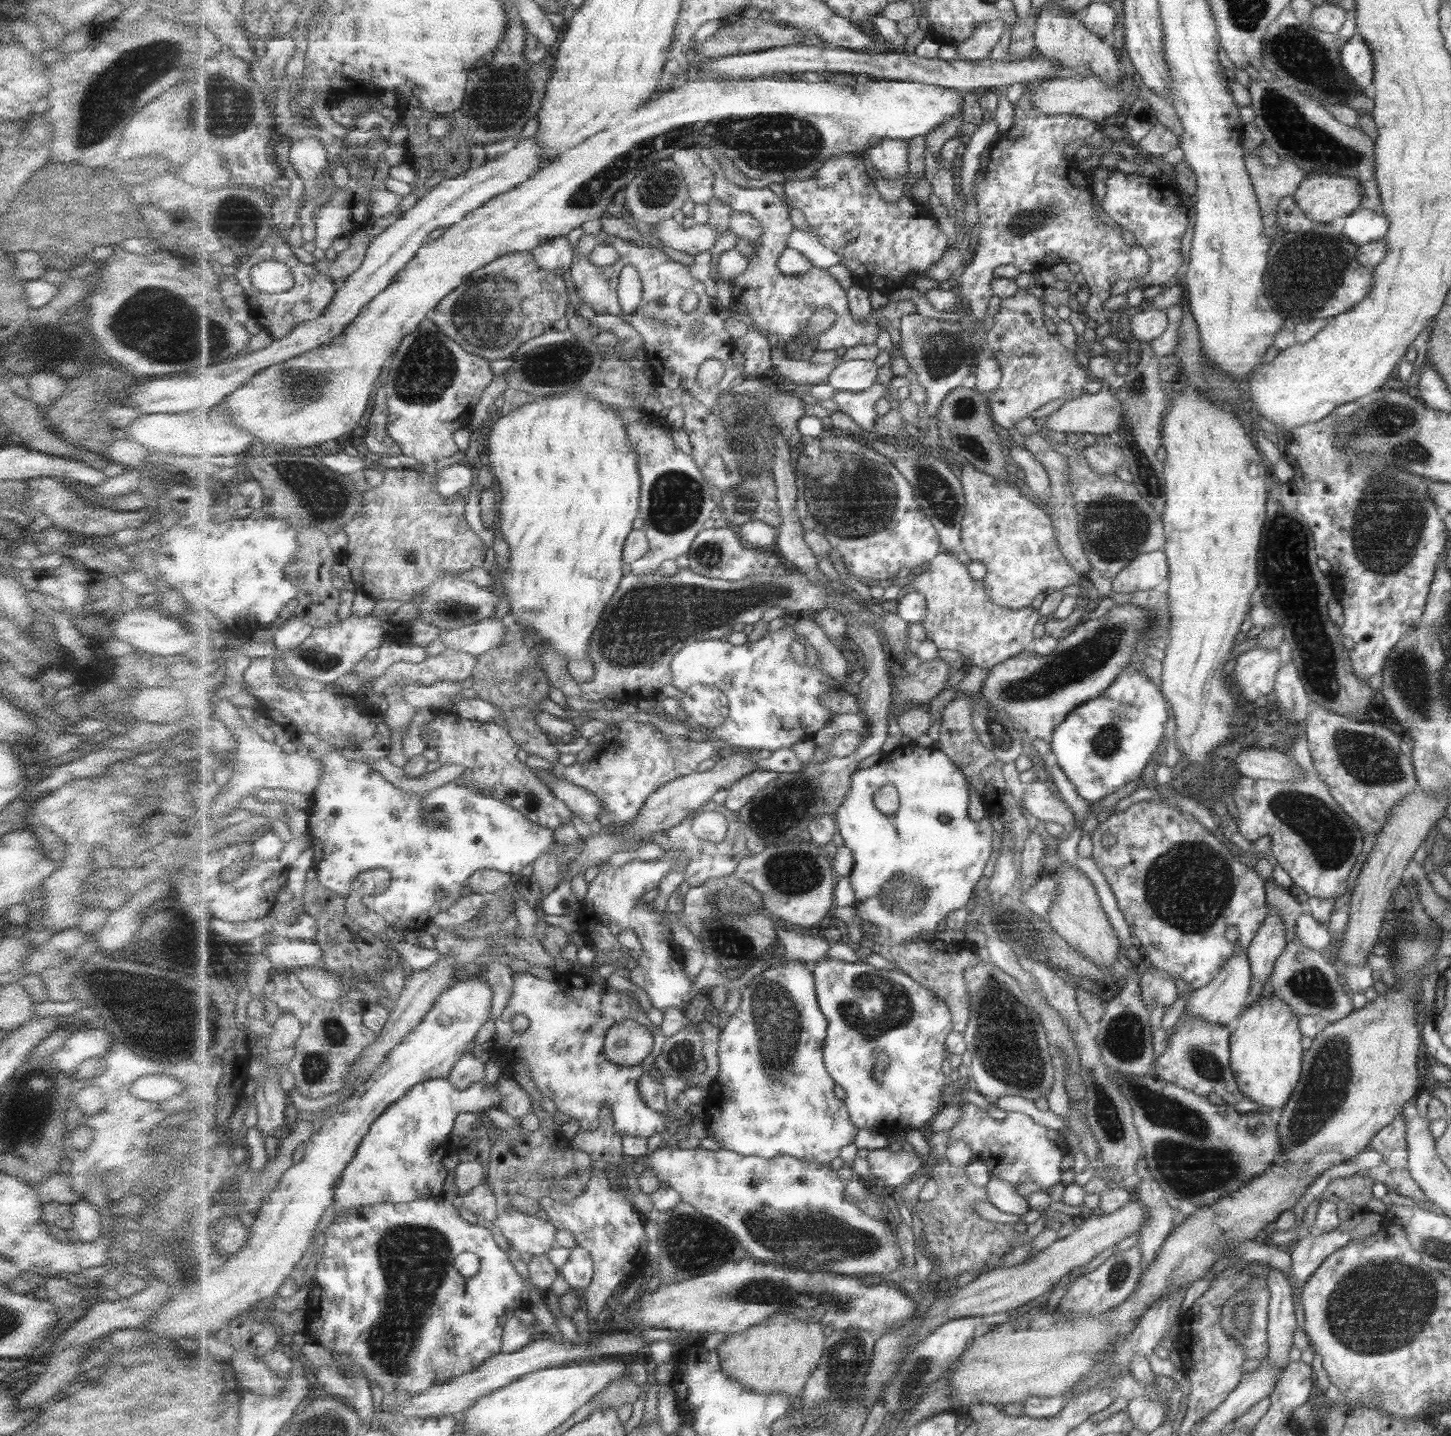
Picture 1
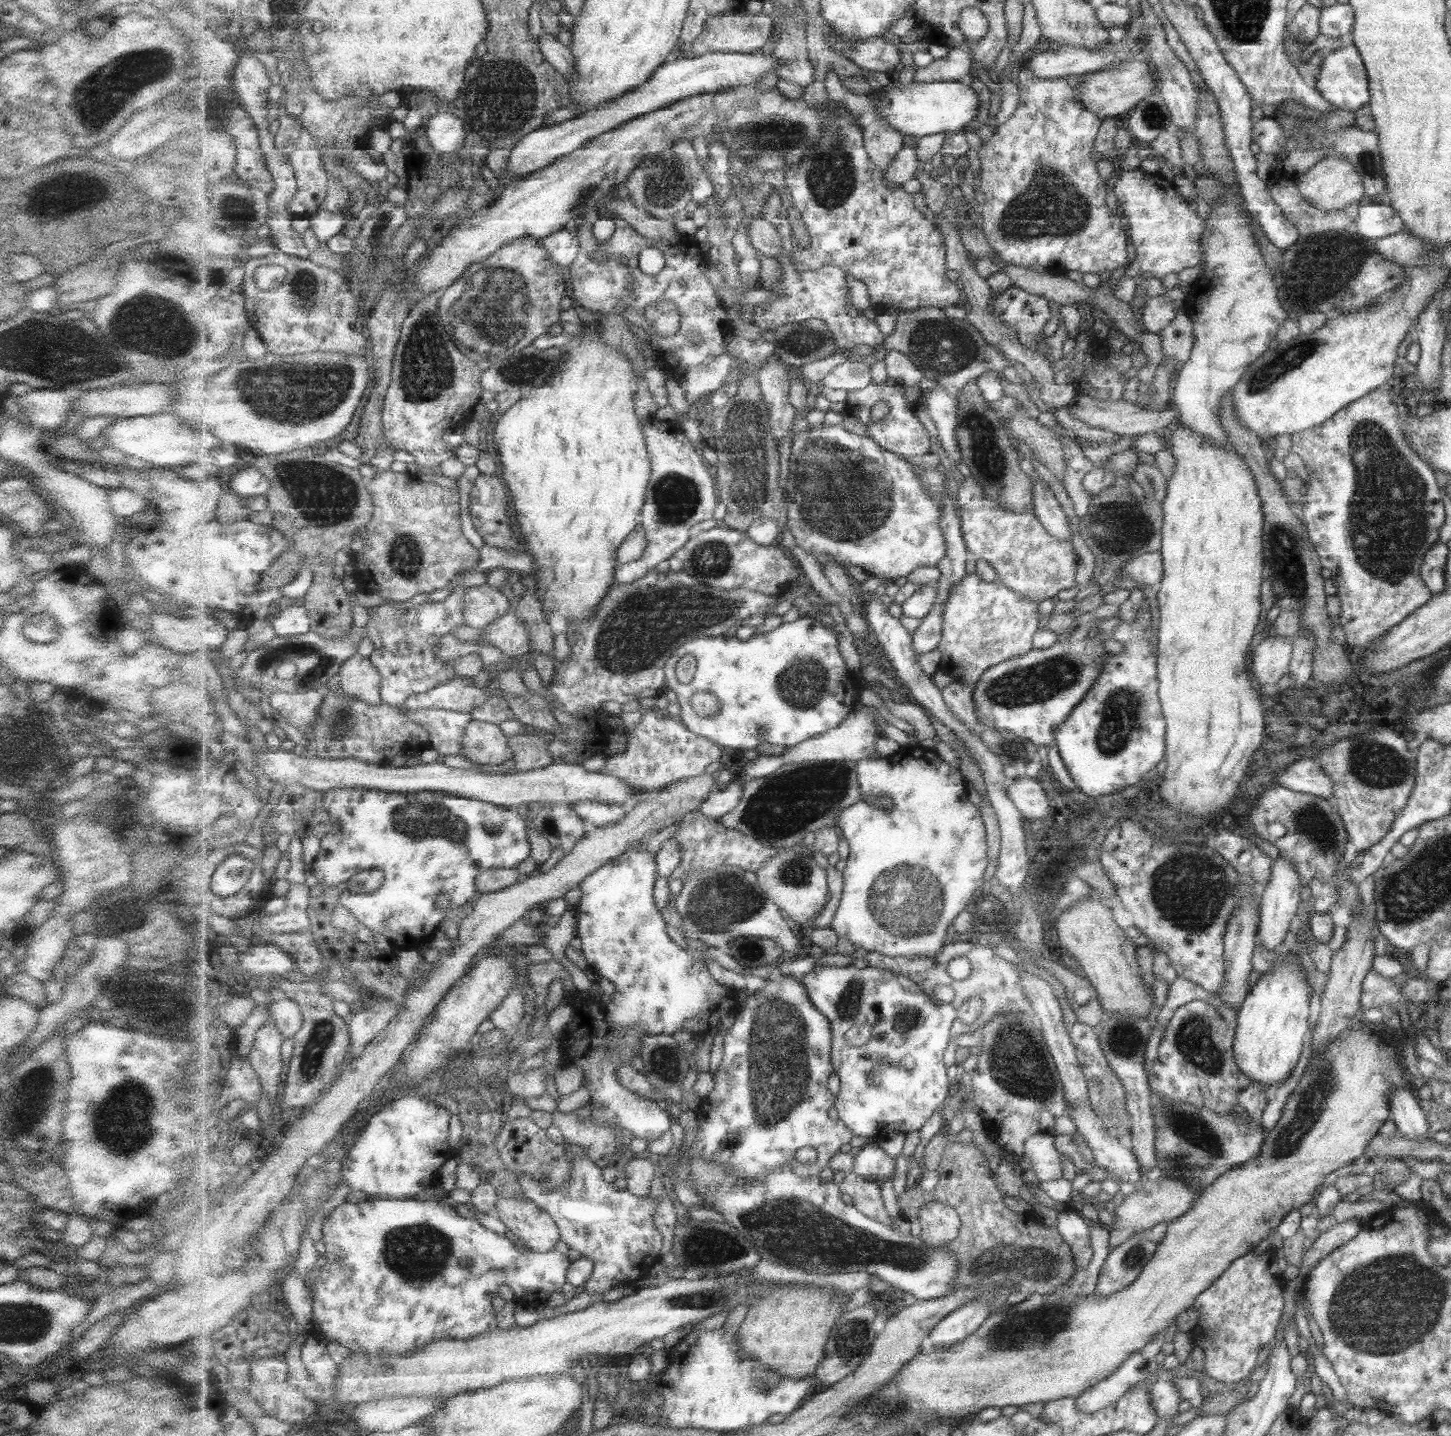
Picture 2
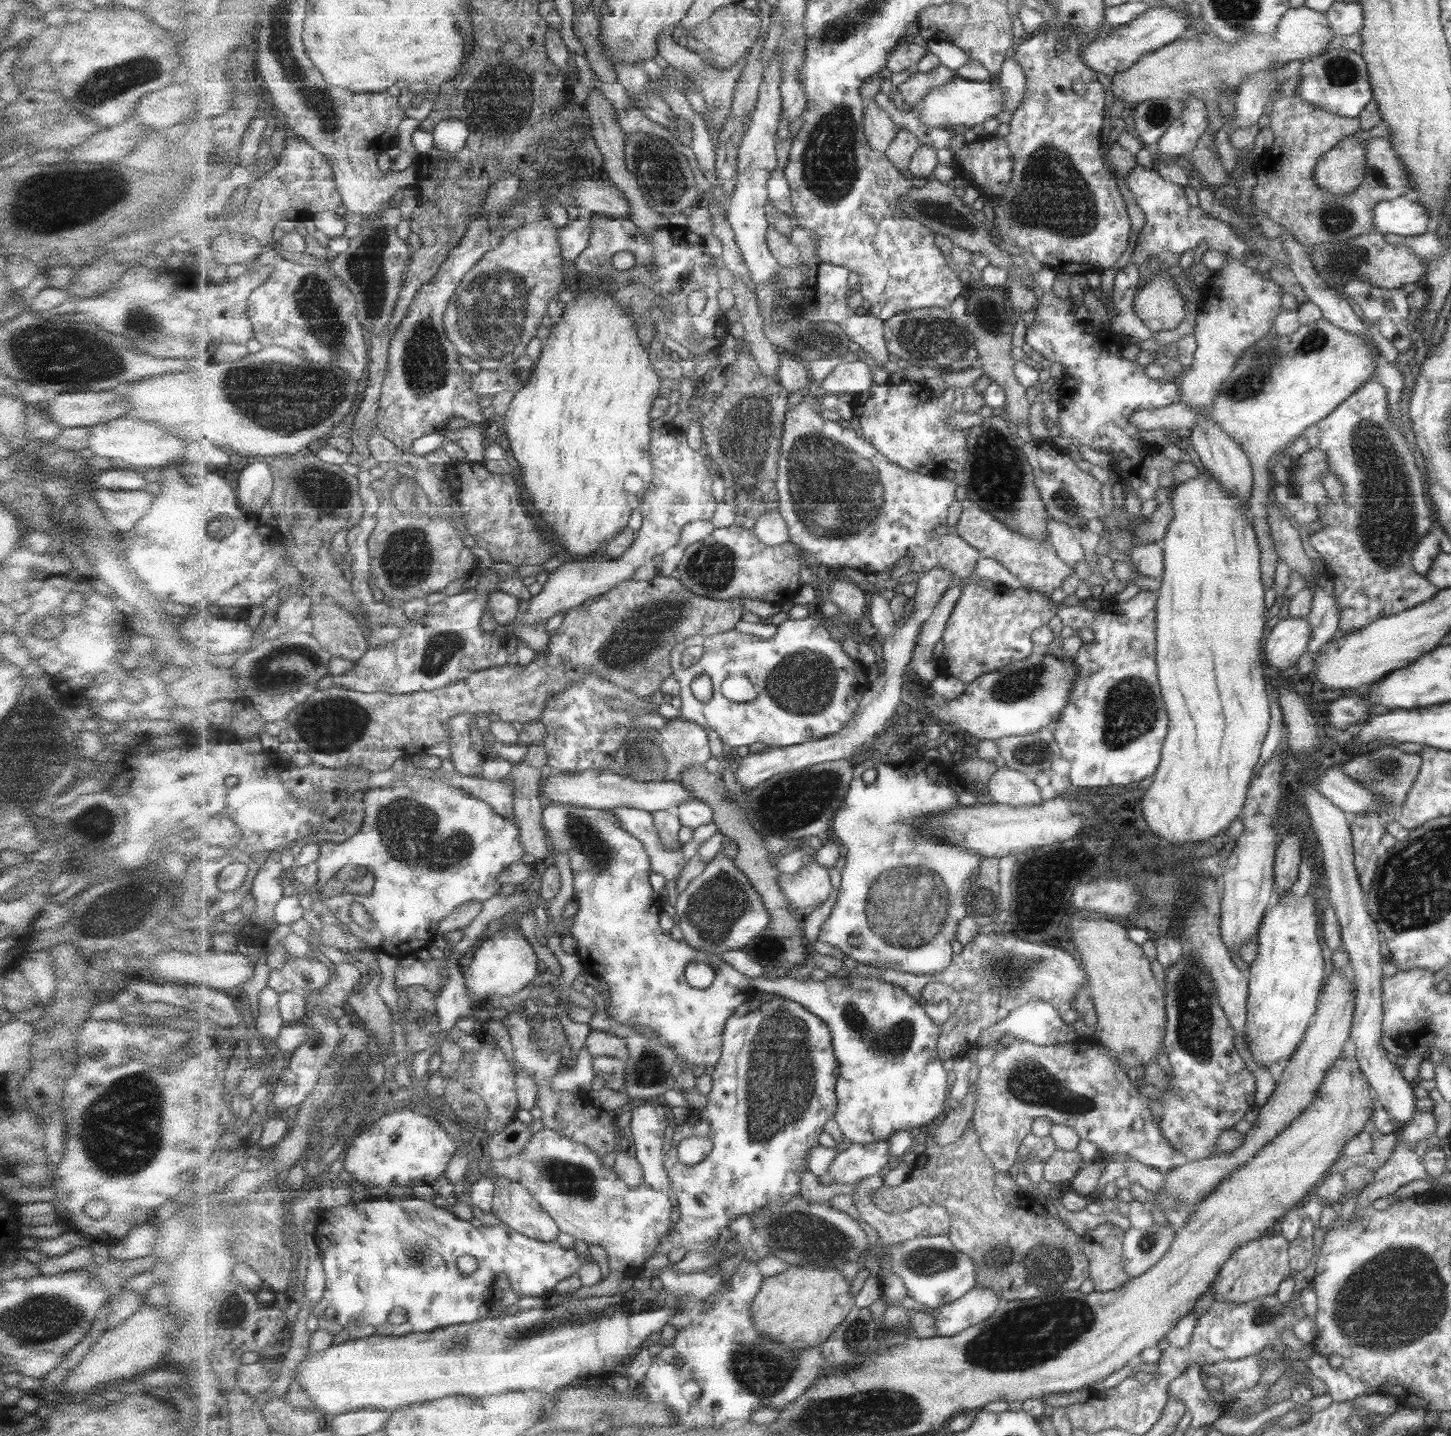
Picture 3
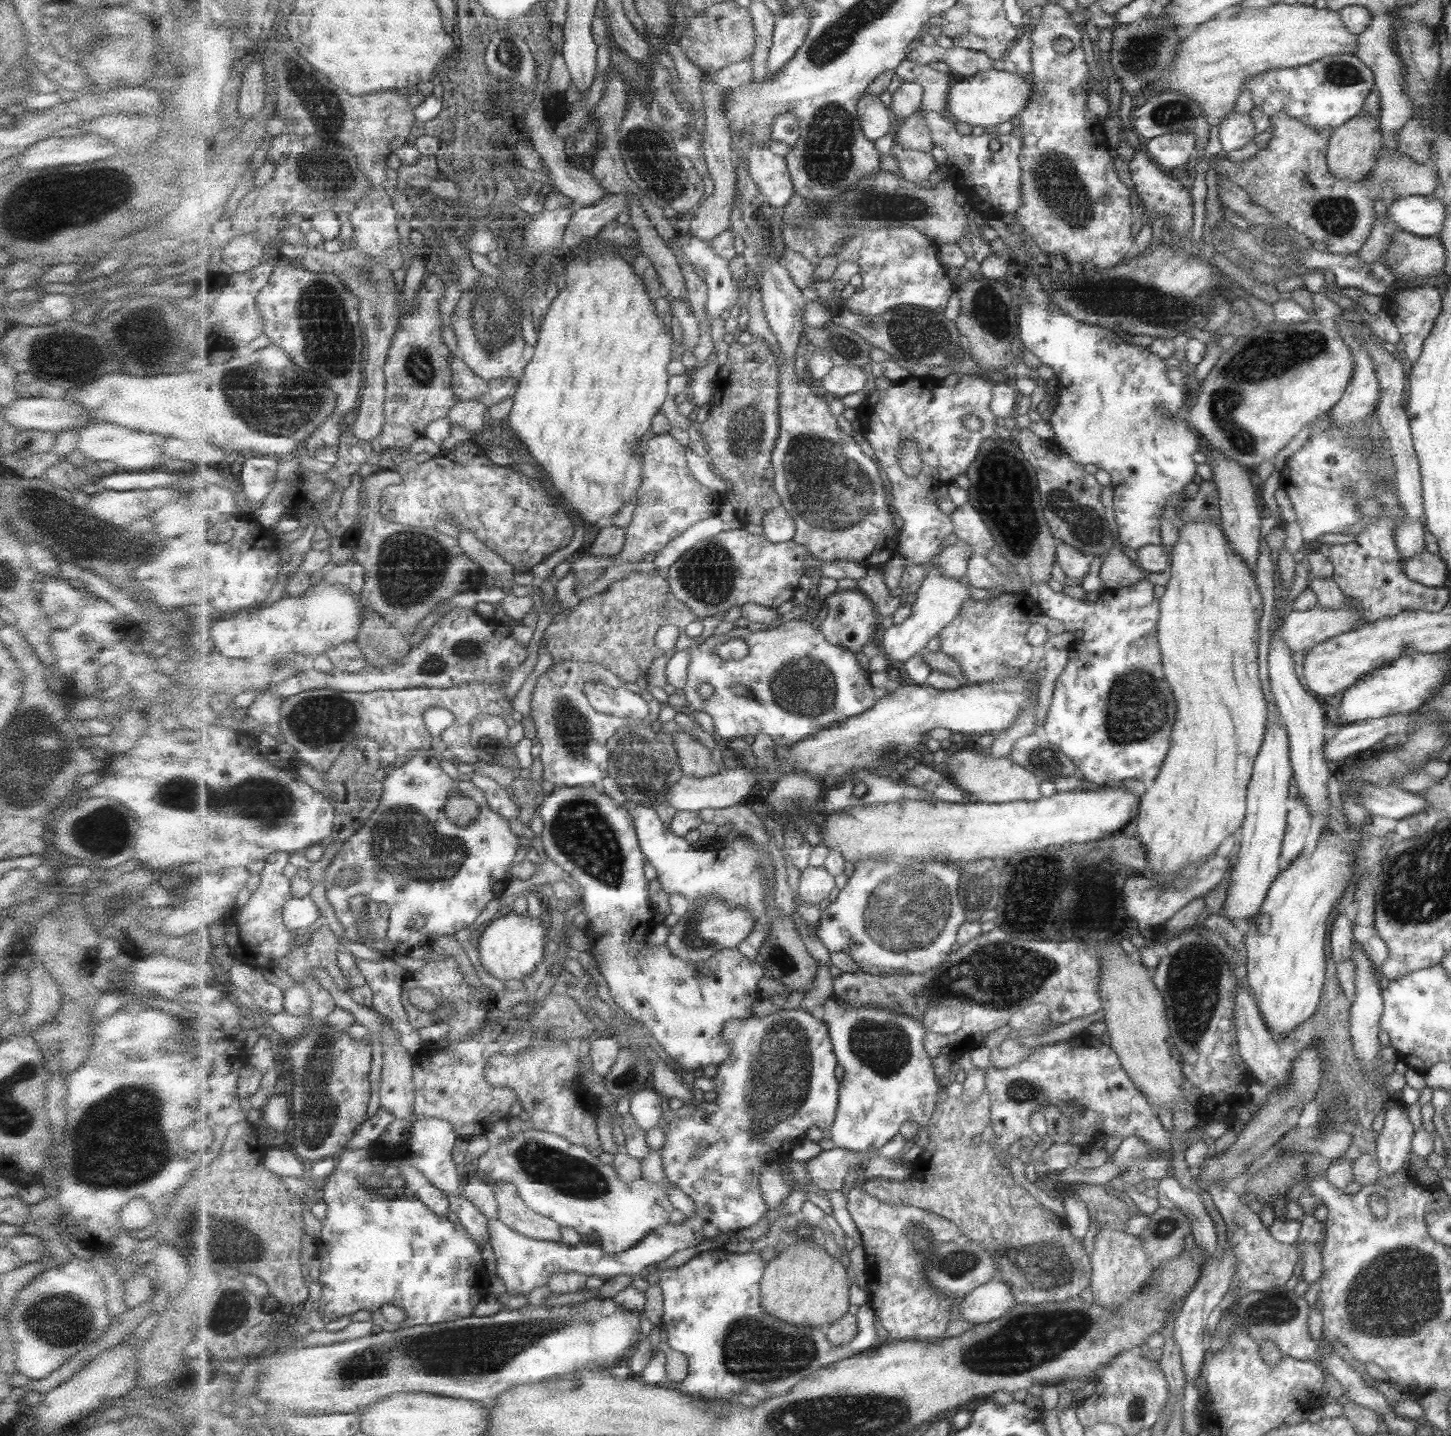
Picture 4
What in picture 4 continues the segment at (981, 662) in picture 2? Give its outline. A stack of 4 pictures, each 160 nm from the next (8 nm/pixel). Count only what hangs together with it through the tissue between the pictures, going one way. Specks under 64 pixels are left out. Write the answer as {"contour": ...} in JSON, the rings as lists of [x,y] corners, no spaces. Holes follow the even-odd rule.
{"contour":[[[1027,592],[999,594],[984,601],[969,597],[958,617],[939,634],[940,647],[961,665],[969,685],[1010,677],[1026,670],[1025,665],[1033,658],[1027,632],[1042,617],[1041,606]]]}

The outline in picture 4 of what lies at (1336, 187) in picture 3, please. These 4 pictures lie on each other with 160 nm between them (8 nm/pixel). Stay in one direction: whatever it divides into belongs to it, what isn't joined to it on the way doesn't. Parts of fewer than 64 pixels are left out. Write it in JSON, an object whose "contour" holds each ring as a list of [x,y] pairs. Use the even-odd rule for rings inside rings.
{"contour":[[[1357,113],[1348,122],[1344,122],[1332,129],[1325,152],[1328,173],[1333,178],[1341,181],[1363,181],[1377,164],[1382,150],[1380,142],[1380,128],[1377,120],[1368,114]]]}

